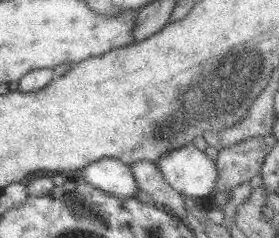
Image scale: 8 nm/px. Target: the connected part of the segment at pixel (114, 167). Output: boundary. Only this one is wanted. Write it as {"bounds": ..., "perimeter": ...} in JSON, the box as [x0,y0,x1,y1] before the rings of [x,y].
{"bounds":[78,157,138,199],"perimeter":[[[105,157],[89,163],[78,175],[90,186],[118,198],[133,199],[138,191],[129,166],[117,159]]]}

